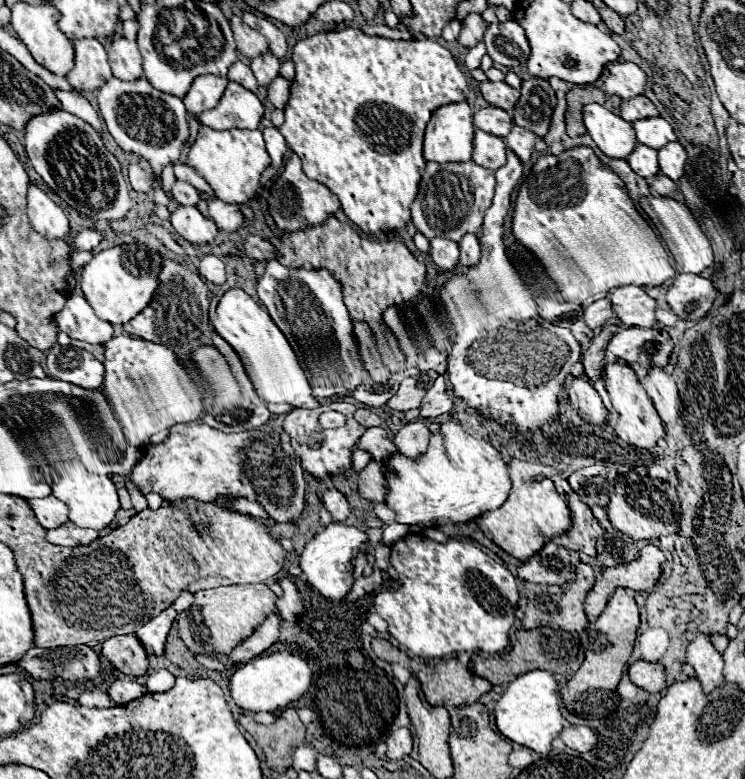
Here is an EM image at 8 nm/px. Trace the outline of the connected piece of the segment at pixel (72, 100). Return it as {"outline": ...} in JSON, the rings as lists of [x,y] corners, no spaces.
{"outline":[[[56,90],[56,96],[62,102],[62,108],[78,118],[82,118],[84,122],[88,122],[96,132],[102,132],[102,120],[98,118],[96,110],[92,108],[92,104],[82,96],[82,94],[70,94],[70,92],[62,92]]]}

